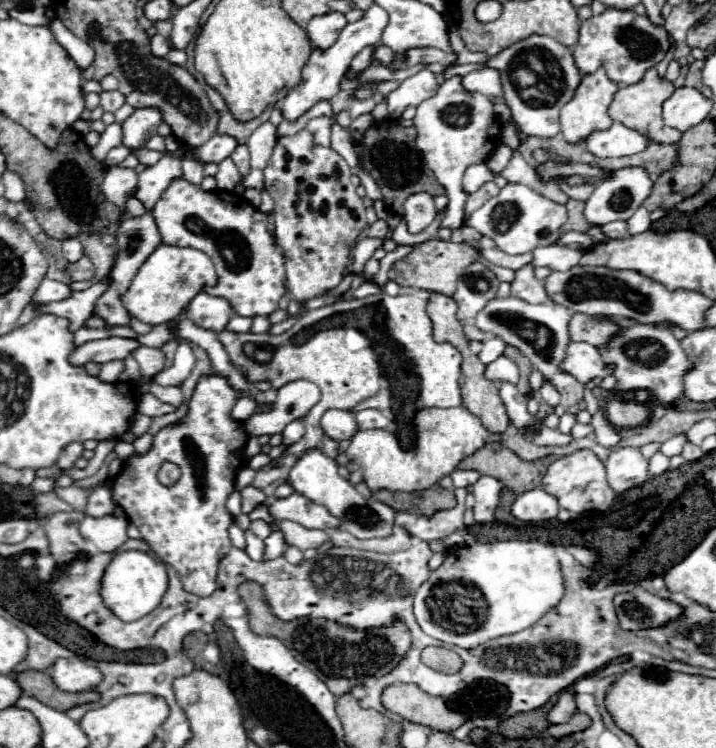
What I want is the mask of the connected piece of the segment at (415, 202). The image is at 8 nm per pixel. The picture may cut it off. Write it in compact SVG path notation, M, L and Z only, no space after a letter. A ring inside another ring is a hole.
M418 192L406 198L404 202L404 220L410 234L422 232L426 226L430 226L436 218L434 200L426 192Z

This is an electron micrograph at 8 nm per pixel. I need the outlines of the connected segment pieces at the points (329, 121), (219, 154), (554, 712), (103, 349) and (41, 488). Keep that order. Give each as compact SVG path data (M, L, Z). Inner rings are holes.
M320 116L320 118L312 118L306 128L312 132L316 144L320 144L320 146L330 146L330 130L332 130L332 124L334 124L334 122L336 122L334 118Z
M216 134L212 136L204 146L198 148L190 148L190 158L200 158L202 162L222 162L224 158L228 158L234 148L238 146L238 140L234 136L228 134Z
M564 690L556 702L556 706L550 710L548 714L548 720L552 724L562 724L562 722L568 722L572 718L572 714L576 714L576 698L570 690Z
M110 336L104 340L94 340L94 342L86 342L86 344L78 346L70 354L70 362L72 364L86 364L88 360L92 360L92 362L104 364L110 360L124 360L126 356L130 356L140 346L142 344L136 338Z
M36 478L30 488L34 492L52 492L56 488L56 480L54 478Z

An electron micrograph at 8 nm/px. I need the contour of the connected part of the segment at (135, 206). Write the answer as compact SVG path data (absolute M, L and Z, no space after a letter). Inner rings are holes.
M134 192L130 194L130 198L128 198L128 202L126 202L126 210L128 210L128 216L132 216L132 218L138 218L138 216L146 214L146 208L142 206L142 202L138 202L138 200L134 198Z

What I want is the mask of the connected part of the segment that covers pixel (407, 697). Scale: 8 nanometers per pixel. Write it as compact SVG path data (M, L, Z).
M414 684L388 686L382 692L382 704L386 710L410 722L418 722L440 732L450 732L466 722L466 716L452 710L446 698L430 696Z

